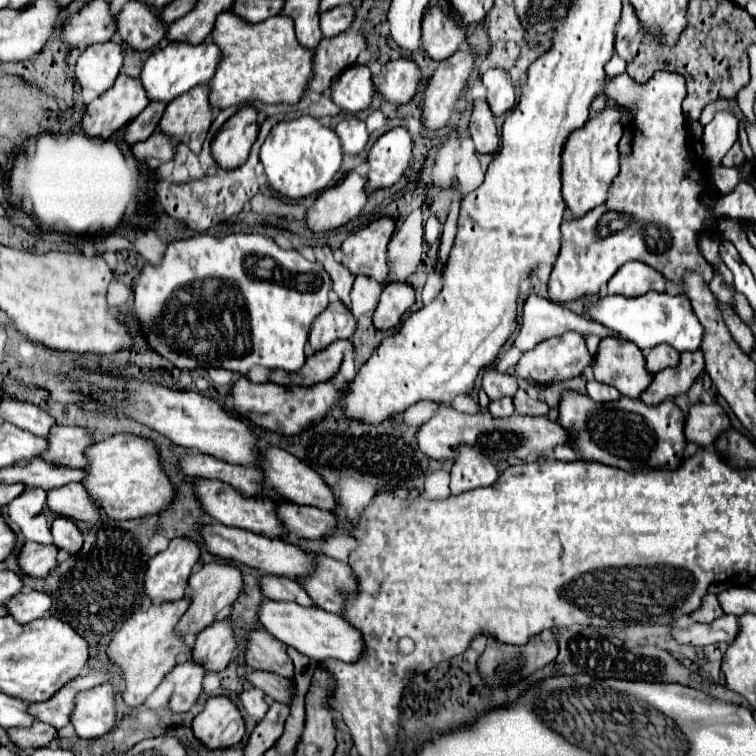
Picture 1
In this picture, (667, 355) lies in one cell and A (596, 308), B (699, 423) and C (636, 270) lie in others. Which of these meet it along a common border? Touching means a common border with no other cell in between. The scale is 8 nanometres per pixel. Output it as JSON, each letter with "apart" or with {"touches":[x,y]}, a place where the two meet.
{"A":{"touches":[664,343]},"B":"apart","C":"apart"}

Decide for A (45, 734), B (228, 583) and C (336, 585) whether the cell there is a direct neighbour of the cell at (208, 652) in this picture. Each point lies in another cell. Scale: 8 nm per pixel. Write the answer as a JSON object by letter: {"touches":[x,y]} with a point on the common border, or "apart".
{"A":"apart","B":{"touches":[205,626]},"C":"apart"}

